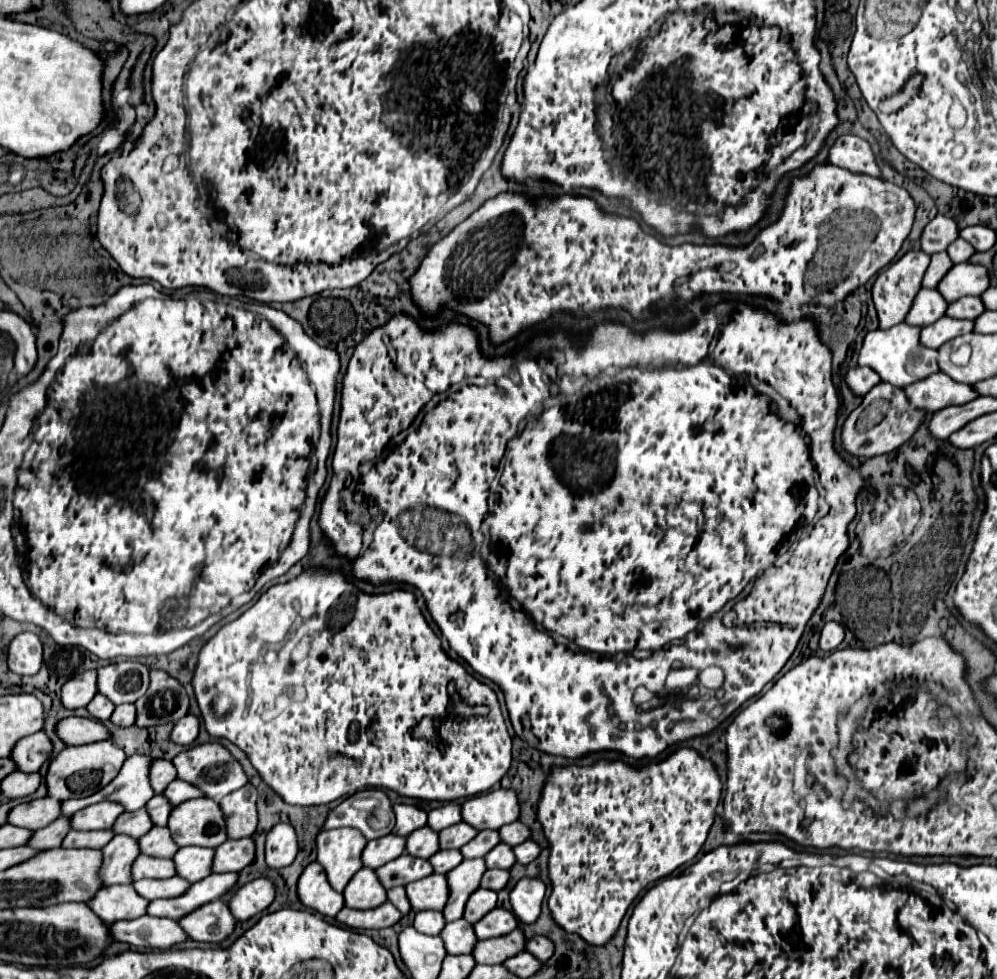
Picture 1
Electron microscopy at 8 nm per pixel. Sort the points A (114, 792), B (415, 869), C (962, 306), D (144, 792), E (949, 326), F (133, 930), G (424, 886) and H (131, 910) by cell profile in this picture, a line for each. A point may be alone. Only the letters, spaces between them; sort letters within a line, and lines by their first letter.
A D
B
C
E
F
G
H

